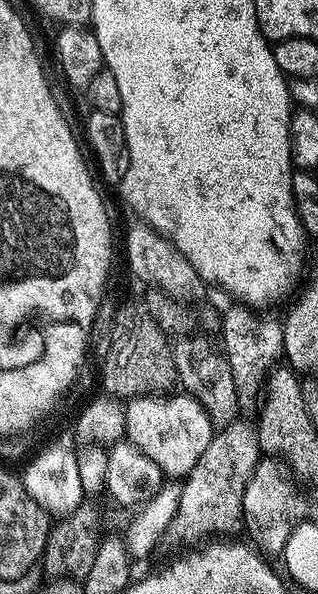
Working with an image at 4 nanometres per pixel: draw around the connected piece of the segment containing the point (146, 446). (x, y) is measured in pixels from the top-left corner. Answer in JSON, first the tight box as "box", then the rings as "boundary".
{"box":[124,393,214,481],"boundary":[[[187,393],[176,394],[143,395],[141,399],[133,399],[124,407],[124,434],[127,442],[146,453],[146,457],[150,457],[150,461],[154,461],[154,465],[158,465],[164,476],[172,481],[183,480],[191,473],[214,434],[210,417],[199,401]]]}

